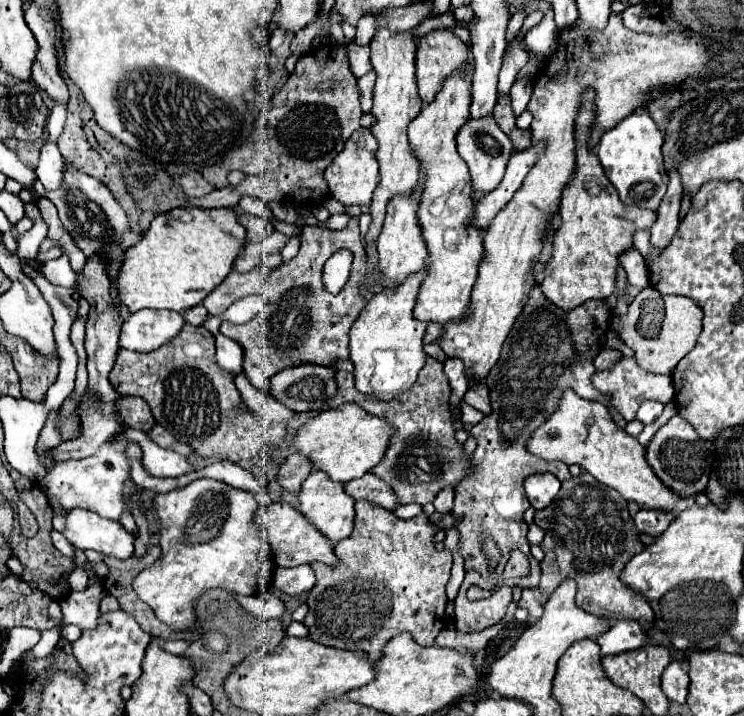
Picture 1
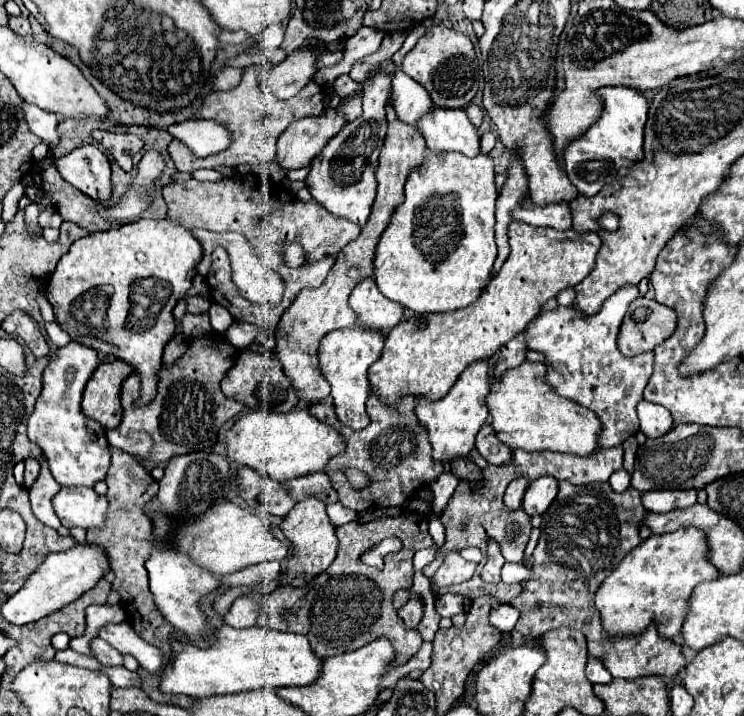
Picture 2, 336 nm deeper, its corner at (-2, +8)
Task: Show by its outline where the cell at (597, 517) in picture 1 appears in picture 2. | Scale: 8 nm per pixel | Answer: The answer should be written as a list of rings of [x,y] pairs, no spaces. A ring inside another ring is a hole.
[[[562,481],[558,497],[542,515],[542,535],[532,553],[536,579],[526,581],[524,591],[512,601],[512,607],[520,611],[520,619],[514,629],[526,639],[536,639],[558,627],[578,629],[588,639],[590,655],[602,659],[612,677],[636,679],[662,675],[672,679],[678,675],[686,665],[682,647],[662,637],[656,625],[648,625],[638,635],[608,637],[602,629],[600,613],[594,609],[594,593],[598,591],[598,585],[602,585],[626,553],[640,545],[644,511],[640,493],[632,487],[624,493],[616,493],[610,483],[570,485],[570,481]]]

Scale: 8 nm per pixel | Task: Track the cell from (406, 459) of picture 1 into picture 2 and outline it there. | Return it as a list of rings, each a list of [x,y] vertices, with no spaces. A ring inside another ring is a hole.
[[[330,397],[326,401],[314,401],[314,405],[308,407],[308,411],[318,417],[320,421],[330,423],[338,433],[346,437],[346,453],[330,459],[326,473],[330,475],[330,481],[334,483],[336,491],[340,493],[340,503],[354,511],[366,511],[370,507],[382,505],[402,505],[408,501],[420,487],[426,487],[436,481],[436,477],[444,471],[444,465],[438,465],[434,457],[430,457],[430,439],[426,437],[426,431],[418,425],[418,419],[414,417],[414,397],[402,397],[402,401],[396,407],[382,405],[378,397],[370,397],[370,419],[372,423],[366,429],[354,431],[346,429],[342,421],[338,421],[338,415],[334,413],[334,403]],[[344,469],[362,469],[366,477],[370,479],[370,485],[366,489],[352,489],[350,481],[346,481]]]

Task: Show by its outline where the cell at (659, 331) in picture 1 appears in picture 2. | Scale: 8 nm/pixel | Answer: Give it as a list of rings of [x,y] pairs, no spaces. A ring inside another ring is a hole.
[[[638,297],[630,303],[630,309],[622,321],[618,335],[618,349],[626,357],[634,357],[646,351],[654,351],[666,337],[674,335],[678,327],[678,315],[674,309],[646,297]]]

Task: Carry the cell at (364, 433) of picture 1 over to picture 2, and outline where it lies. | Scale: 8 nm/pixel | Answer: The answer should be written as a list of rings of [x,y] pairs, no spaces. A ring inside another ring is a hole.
[[[298,407],[290,413],[266,413],[250,411],[242,415],[226,435],[228,459],[240,465],[248,465],[260,471],[272,481],[290,481],[306,473],[324,471],[330,457],[346,451],[346,439],[324,421],[318,421],[306,407]]]

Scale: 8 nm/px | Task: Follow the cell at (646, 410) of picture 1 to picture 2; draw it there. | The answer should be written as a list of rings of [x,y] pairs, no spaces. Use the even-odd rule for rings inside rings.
[[[650,401],[638,403],[638,419],[640,419],[640,431],[646,437],[660,437],[674,425],[670,413],[666,413],[666,409],[662,409]]]

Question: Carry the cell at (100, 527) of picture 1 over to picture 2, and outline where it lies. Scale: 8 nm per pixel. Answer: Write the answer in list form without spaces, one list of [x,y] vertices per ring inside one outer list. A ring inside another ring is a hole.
[[[62,487],[60,493],[52,499],[52,505],[62,525],[68,529],[102,529],[106,523],[108,501],[106,497],[96,495],[94,489]]]

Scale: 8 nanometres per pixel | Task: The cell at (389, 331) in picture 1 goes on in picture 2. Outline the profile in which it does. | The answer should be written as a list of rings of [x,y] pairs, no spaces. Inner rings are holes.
[[[362,325],[352,329],[338,329],[328,333],[318,349],[320,355],[320,369],[324,377],[332,385],[332,399],[336,405],[338,419],[352,429],[362,429],[370,425],[370,417],[364,411],[364,403],[370,397],[370,381],[368,381],[368,369],[374,361],[378,361],[382,349],[384,349],[386,333],[380,329],[364,329]]]

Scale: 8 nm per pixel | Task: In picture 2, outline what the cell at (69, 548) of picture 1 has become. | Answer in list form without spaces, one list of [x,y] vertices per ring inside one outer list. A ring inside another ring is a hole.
[[[70,341],[66,347],[58,349],[56,359],[52,355],[48,367],[44,369],[44,387],[42,387],[36,407],[28,419],[28,437],[32,443],[36,443],[44,451],[54,479],[62,487],[94,487],[98,481],[104,481],[104,477],[110,469],[110,445],[106,441],[106,429],[102,425],[98,425],[98,421],[88,419],[80,407],[84,387],[96,367],[98,367],[98,353],[88,345]]]

